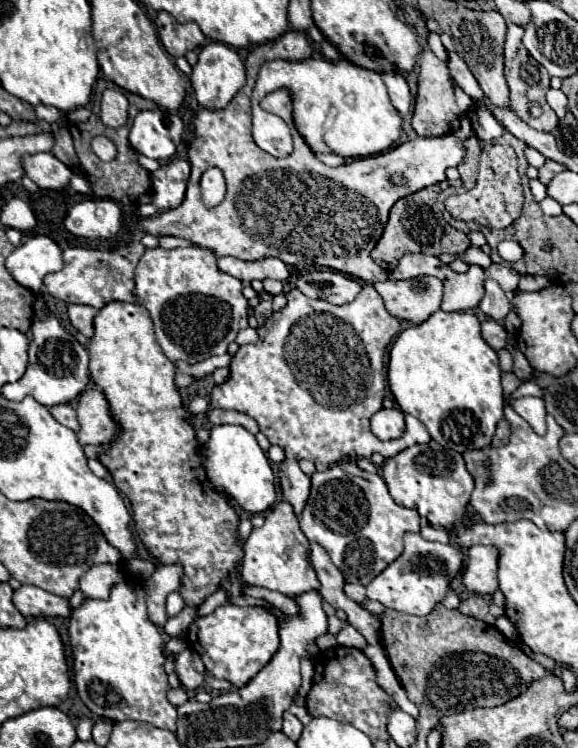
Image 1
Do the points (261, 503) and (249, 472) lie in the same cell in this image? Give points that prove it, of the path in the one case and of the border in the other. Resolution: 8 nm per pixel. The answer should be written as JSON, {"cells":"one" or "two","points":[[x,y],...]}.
{"cells":"one","points":[[259,488]]}

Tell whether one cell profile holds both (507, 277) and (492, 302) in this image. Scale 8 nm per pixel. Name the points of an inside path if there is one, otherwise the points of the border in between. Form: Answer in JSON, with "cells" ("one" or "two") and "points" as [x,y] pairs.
{"cells":"two","points":[[486,278],[492,278],[493,280],[495,280],[495,282],[498,282],[499,286],[501,286],[501,288],[509,295]]}

